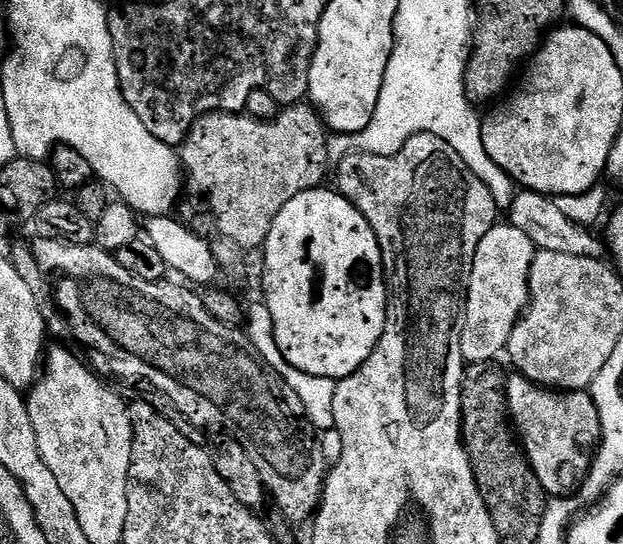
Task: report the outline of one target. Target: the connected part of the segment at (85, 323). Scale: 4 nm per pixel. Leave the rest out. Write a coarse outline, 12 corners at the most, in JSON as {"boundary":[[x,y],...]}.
{"boundary":[[36,238],[72,333],[204,429],[284,520],[323,502],[324,444],[246,330],[190,286]]}

